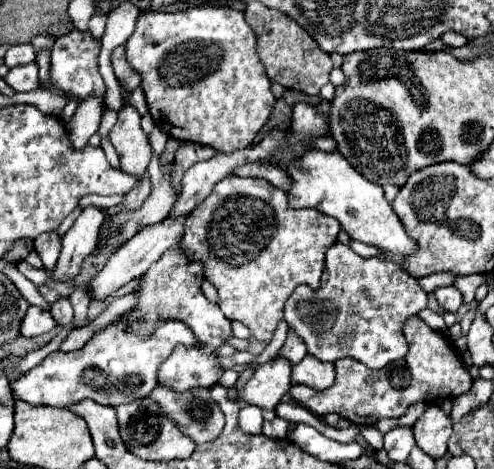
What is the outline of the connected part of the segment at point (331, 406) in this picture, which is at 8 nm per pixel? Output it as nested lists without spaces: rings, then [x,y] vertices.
[[[413,316],[405,322],[403,334],[407,338],[409,352],[395,364],[381,370],[369,370],[353,358],[341,358],[337,360],[337,378],[333,386],[323,392],[305,386],[291,386],[289,392],[293,400],[309,408],[313,414],[325,416],[327,412],[335,412],[341,418],[351,420],[355,426],[363,426],[375,424],[381,418],[401,418],[417,400],[435,404],[441,398],[455,398],[471,390],[473,378],[461,366],[461,358],[453,344],[441,332],[429,328],[419,316]]]

